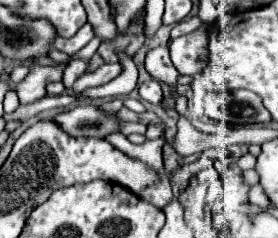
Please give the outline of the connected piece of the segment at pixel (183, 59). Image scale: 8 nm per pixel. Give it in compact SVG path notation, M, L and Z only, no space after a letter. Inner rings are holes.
M208 24L170 42L170 56L180 74L196 74L208 62Z

